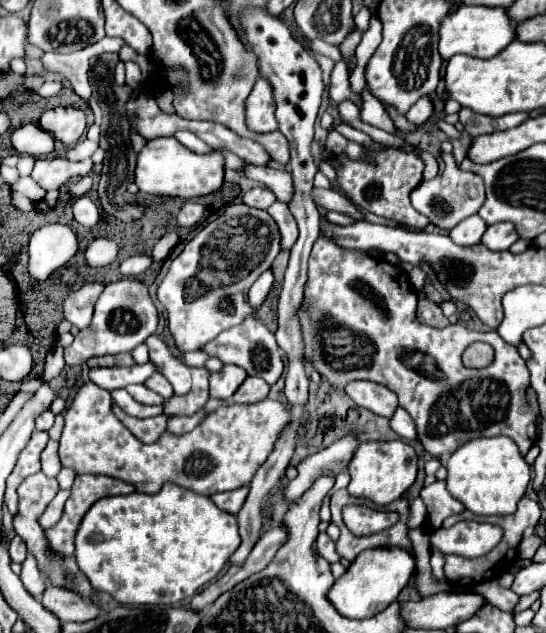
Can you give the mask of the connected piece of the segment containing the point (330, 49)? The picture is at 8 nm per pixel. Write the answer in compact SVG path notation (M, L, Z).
M313 40L313 50L331 56L335 62L341 60L341 50L339 50L339 46L335 46L335 44L329 44L329 42L323 42L323 40Z

